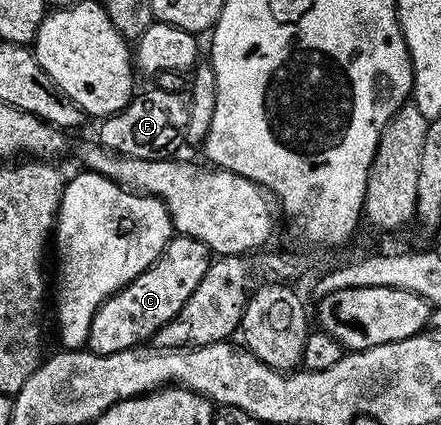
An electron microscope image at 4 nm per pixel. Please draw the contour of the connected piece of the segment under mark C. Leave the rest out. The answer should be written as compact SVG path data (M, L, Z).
M179 235L172 238L163 250L159 260L145 273L141 273L128 287L110 295L93 313L89 325L89 337L85 344L86 350L95 355L121 353L146 344L161 325L165 325L193 297L193 289L201 285L201 277L205 277L205 269L211 263L212 252L201 241Z

